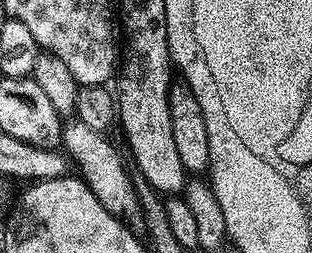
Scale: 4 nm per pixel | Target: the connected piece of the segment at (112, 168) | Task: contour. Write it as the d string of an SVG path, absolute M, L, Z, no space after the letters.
M76 119L70 120L63 129L64 152L72 164L73 161L77 164L76 172L87 183L87 187L91 187L95 199L99 199L99 203L103 203L103 207L107 207L111 215L120 217L126 223L133 223L136 217L138 220L142 216L141 200L137 197L134 178L129 178L116 147L109 139L106 134L95 131L92 127L87 127L87 123Z

